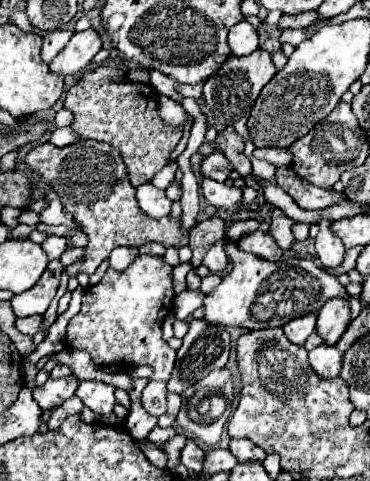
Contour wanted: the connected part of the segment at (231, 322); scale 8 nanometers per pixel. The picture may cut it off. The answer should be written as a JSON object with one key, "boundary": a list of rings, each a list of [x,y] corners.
{"boundary":[[[226,241],[224,251],[236,265],[222,283],[204,297],[202,319],[210,325],[224,327],[246,327],[246,329],[266,329],[282,327],[288,319],[296,319],[306,313],[318,313],[318,307],[332,299],[334,295],[346,295],[346,289],[338,283],[334,275],[328,275],[312,259],[284,257],[276,263],[242,253],[232,241]]]}

